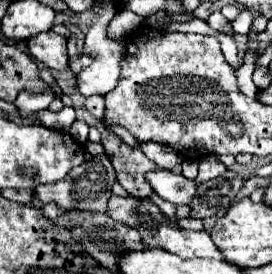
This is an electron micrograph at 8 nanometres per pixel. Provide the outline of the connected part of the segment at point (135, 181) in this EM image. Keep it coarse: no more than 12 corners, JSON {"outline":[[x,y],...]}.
{"outline":[[105,133],[105,153],[129,195],[153,193],[145,175],[157,169],[143,151]]}

